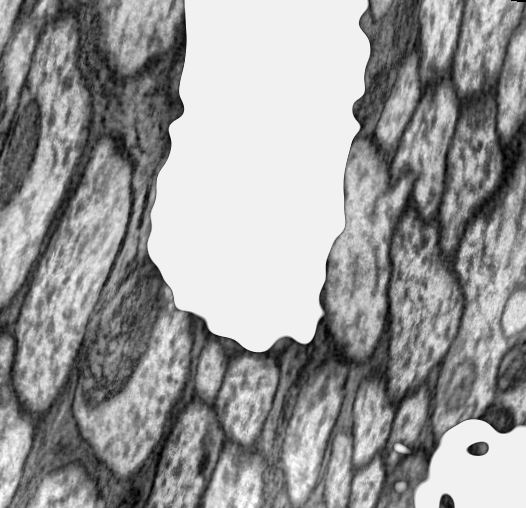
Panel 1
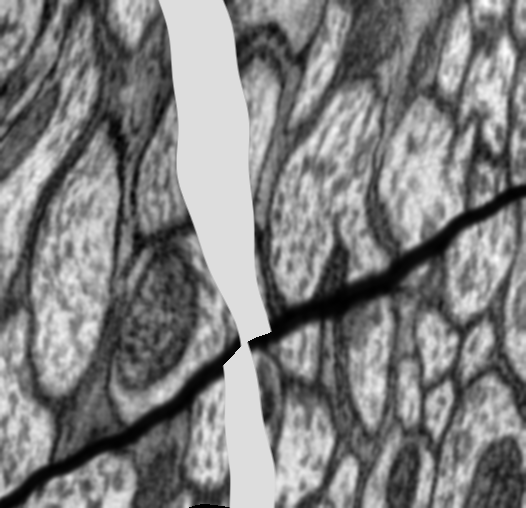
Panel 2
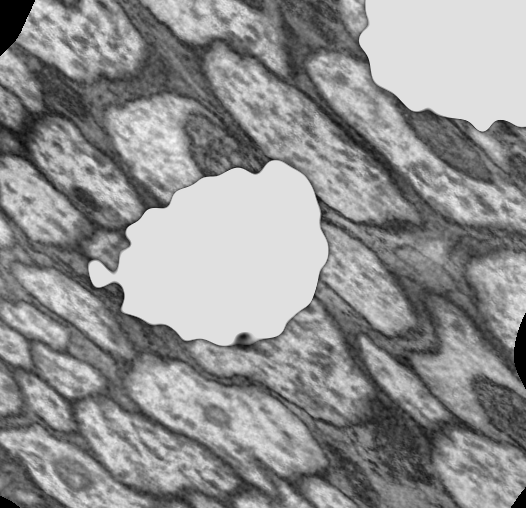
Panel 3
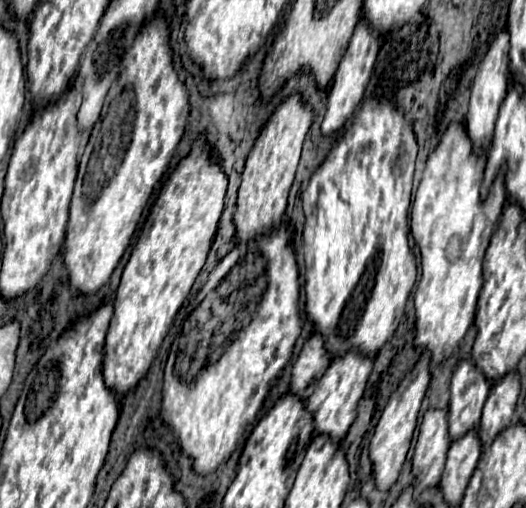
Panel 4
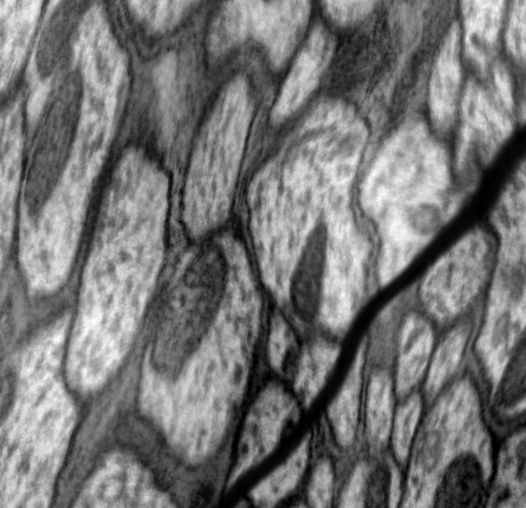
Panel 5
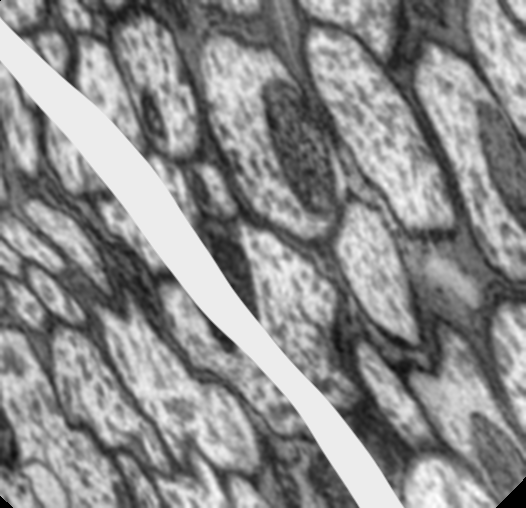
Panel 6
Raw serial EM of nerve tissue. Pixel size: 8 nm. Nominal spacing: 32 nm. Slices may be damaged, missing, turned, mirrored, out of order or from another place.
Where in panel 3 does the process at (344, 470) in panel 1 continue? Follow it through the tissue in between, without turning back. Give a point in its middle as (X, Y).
(29, 321)

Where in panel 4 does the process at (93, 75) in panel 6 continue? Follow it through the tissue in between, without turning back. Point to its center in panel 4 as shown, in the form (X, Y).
(313, 504)

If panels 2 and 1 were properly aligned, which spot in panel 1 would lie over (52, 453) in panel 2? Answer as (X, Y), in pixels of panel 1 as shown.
(25, 464)

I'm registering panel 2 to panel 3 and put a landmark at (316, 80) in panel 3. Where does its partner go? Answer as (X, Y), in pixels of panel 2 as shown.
(11, 280)

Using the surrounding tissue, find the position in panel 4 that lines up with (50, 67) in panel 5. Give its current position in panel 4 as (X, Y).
(104, 79)

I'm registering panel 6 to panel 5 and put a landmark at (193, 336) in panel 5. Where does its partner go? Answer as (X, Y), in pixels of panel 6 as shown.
(278, 124)

